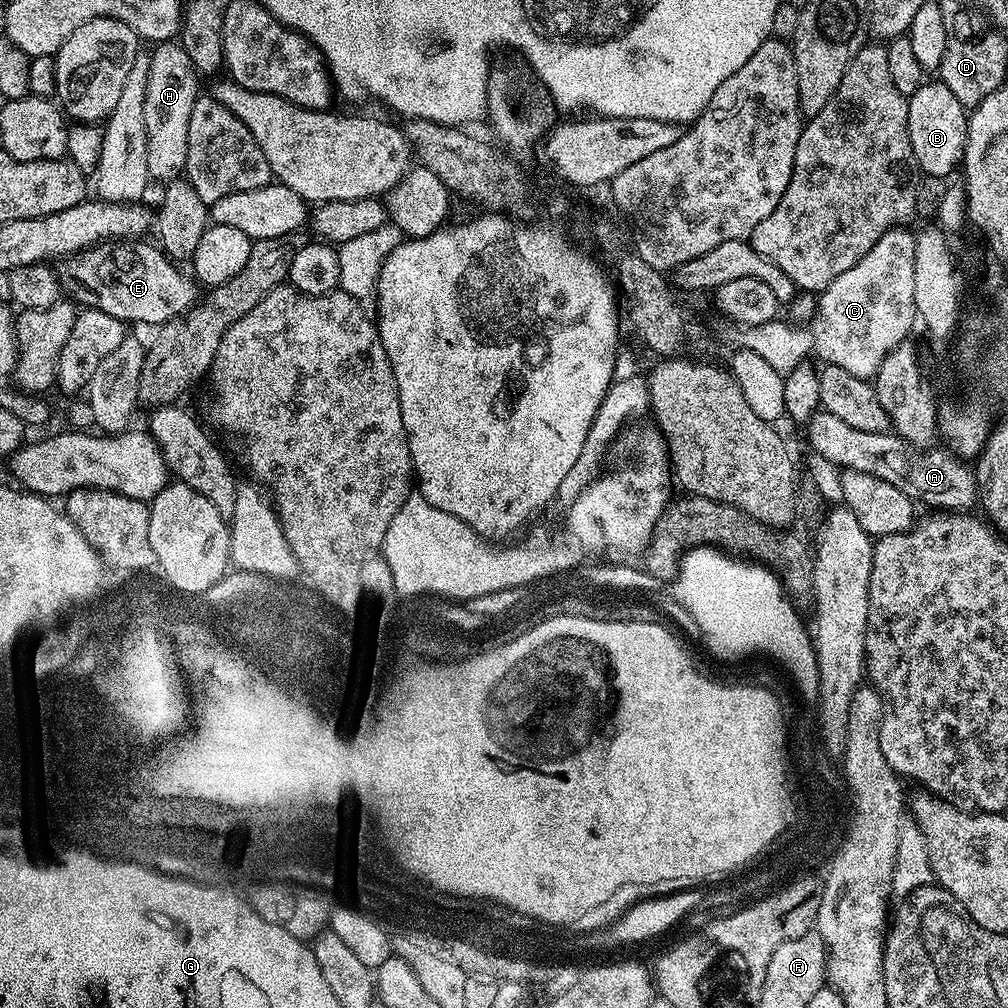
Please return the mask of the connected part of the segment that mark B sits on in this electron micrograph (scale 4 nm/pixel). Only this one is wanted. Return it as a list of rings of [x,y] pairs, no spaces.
[[[925,82],[914,95],[908,97],[908,133],[914,150],[916,167],[928,176],[948,176],[961,167],[966,146],[968,112],[954,98],[950,86],[939,82]]]

